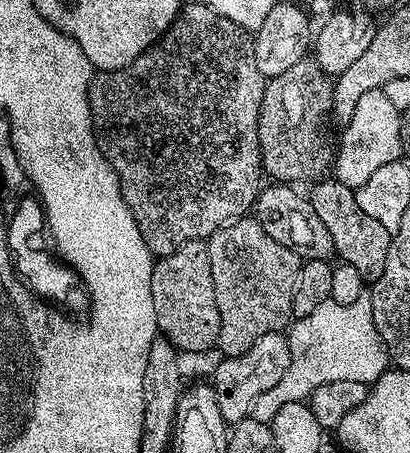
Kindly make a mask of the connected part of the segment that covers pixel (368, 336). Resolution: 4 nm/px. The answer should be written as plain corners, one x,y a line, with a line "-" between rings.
336,298
323,301
323,305
319,305
315,317
296,320
297,343
295,339
295,350
292,352
287,373
281,378
279,385
271,385
271,389
267,389
267,393
259,393
259,397
255,397
251,408
252,418
261,423
272,424
275,413
279,413
279,409
283,409
283,405
308,400
313,391
319,389
319,385
327,385
331,381
359,381
372,385
383,372
390,370
389,351
385,347
380,333
377,332
377,326
373,320
373,310
369,308
368,302
361,300
360,303
357,299
351,300
350,303
337,302

